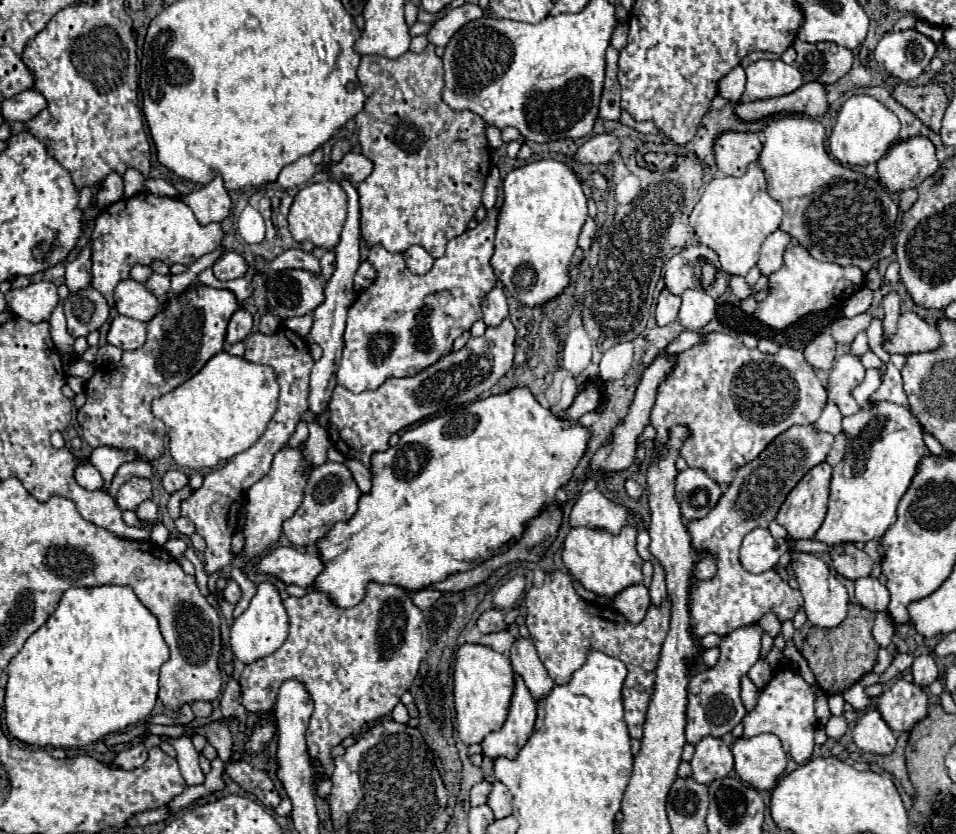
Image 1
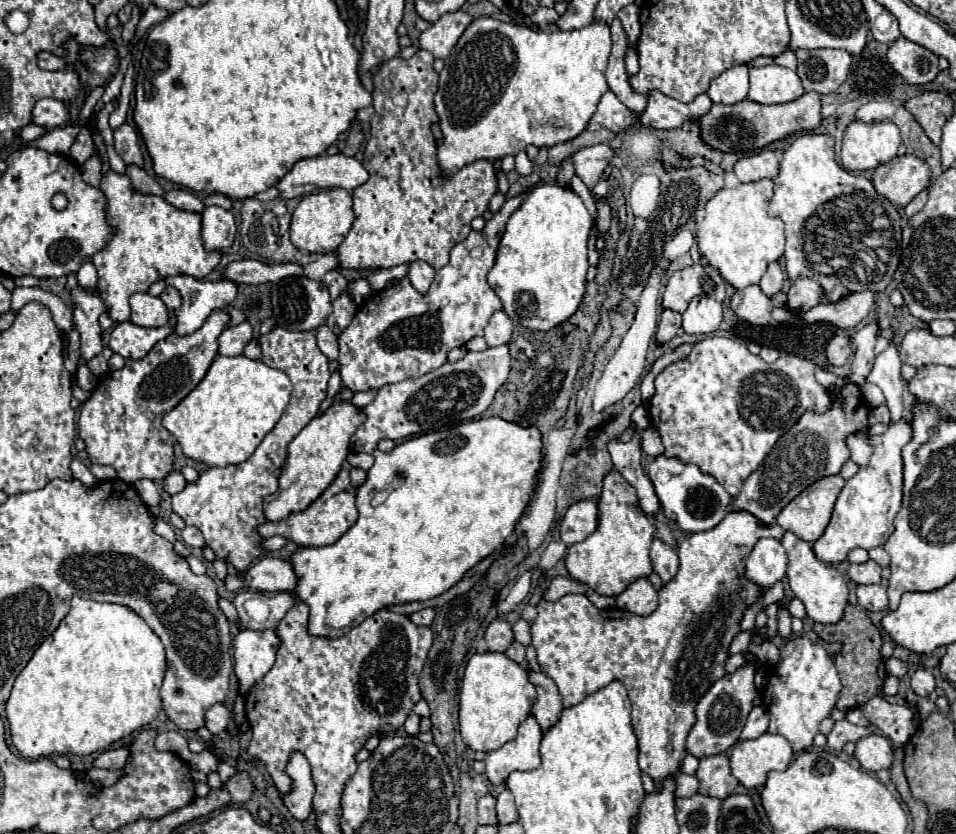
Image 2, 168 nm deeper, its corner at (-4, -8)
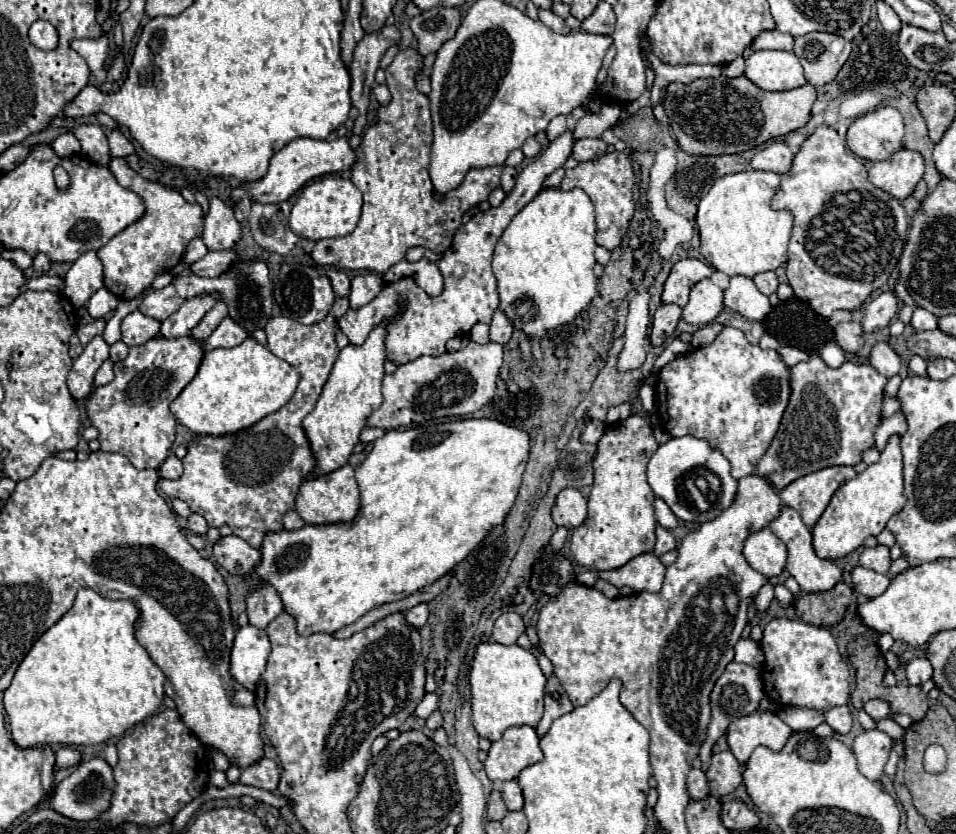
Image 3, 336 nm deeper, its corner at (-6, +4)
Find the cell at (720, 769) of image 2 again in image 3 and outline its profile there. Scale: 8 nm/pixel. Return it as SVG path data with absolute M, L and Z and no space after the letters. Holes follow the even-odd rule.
M716 752L712 754L710 768L706 770L710 794L722 798L734 792L742 784L742 766L734 758L732 752Z

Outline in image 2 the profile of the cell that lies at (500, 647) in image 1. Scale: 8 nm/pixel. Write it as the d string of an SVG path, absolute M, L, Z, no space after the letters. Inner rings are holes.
M514 642L514 644L506 650L506 656L512 658L514 662L518 662L518 664L524 664L524 662L526 662L526 648L524 648L520 642Z

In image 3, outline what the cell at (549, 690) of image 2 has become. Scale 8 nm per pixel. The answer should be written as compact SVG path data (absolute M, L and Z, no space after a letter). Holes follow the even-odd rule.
M552 674L552 676L548 676L548 684L546 684L546 698L544 698L544 714L542 714L542 718L540 718L540 722L538 722L538 726L536 726L536 732L538 732L538 736L544 736L548 730L550 730L550 726L552 726L552 722L556 720L556 718L560 718L562 714L566 714L566 712L570 712L574 706L572 706L572 702L568 700L568 696L566 696L566 692L560 688L562 684L560 684L560 680Z

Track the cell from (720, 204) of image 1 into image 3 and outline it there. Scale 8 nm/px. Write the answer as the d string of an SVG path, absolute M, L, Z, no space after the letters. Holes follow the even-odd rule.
M744 170L738 174L722 176L714 182L710 192L700 200L696 224L700 230L700 254L710 262L716 270L728 276L748 276L754 278L760 272L776 270L786 262L786 248L792 230L792 214L788 210L772 210L770 200L780 186L780 176L776 172L758 172L758 170Z

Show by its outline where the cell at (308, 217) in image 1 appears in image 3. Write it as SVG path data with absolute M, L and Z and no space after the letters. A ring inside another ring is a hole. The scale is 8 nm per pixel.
M328 176L316 182L310 182L302 188L296 204L292 206L288 227L296 236L306 240L324 240L324 238L336 238L350 234L362 214L362 194L360 190L342 176Z

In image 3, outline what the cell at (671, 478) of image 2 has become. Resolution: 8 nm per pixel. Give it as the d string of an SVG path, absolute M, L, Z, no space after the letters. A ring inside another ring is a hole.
M694 436L670 438L660 444L648 462L648 484L658 498L684 522L708 522L724 512L732 502L738 482L730 476L730 462L722 452L710 448L706 440Z

